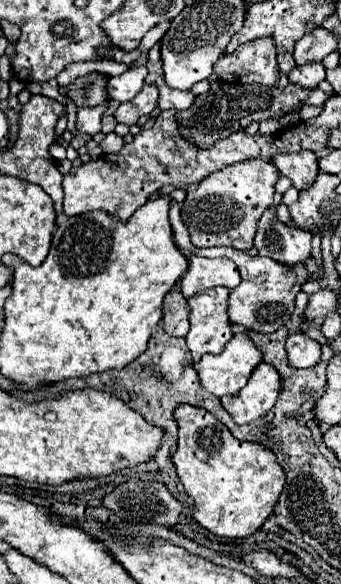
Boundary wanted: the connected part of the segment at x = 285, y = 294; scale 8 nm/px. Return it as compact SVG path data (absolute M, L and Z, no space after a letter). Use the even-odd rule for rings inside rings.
M207 248L207 250L199 250L197 254L199 256L211 256L211 254L227 256L237 264L241 272L241 284L229 292L227 312L233 324L241 324L243 328L253 330L253 332L269 334L269 332L279 330L291 318L291 312L295 308L295 296L309 276L303 264L295 268L287 268L283 264L277 264L271 258L247 256L245 252L239 252L233 248Z

